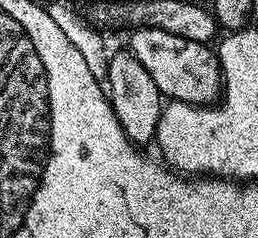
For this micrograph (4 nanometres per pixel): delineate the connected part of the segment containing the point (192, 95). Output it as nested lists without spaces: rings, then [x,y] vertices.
[[[137,27],[132,30],[129,37],[128,52],[132,53],[147,75],[155,79],[155,87],[159,87],[162,98],[169,101],[182,101],[188,105],[212,105],[221,96],[223,82],[221,80],[221,65],[217,62],[216,52],[206,43],[195,43],[191,39],[183,39],[180,35],[171,35],[167,31],[150,29],[148,27]]]

